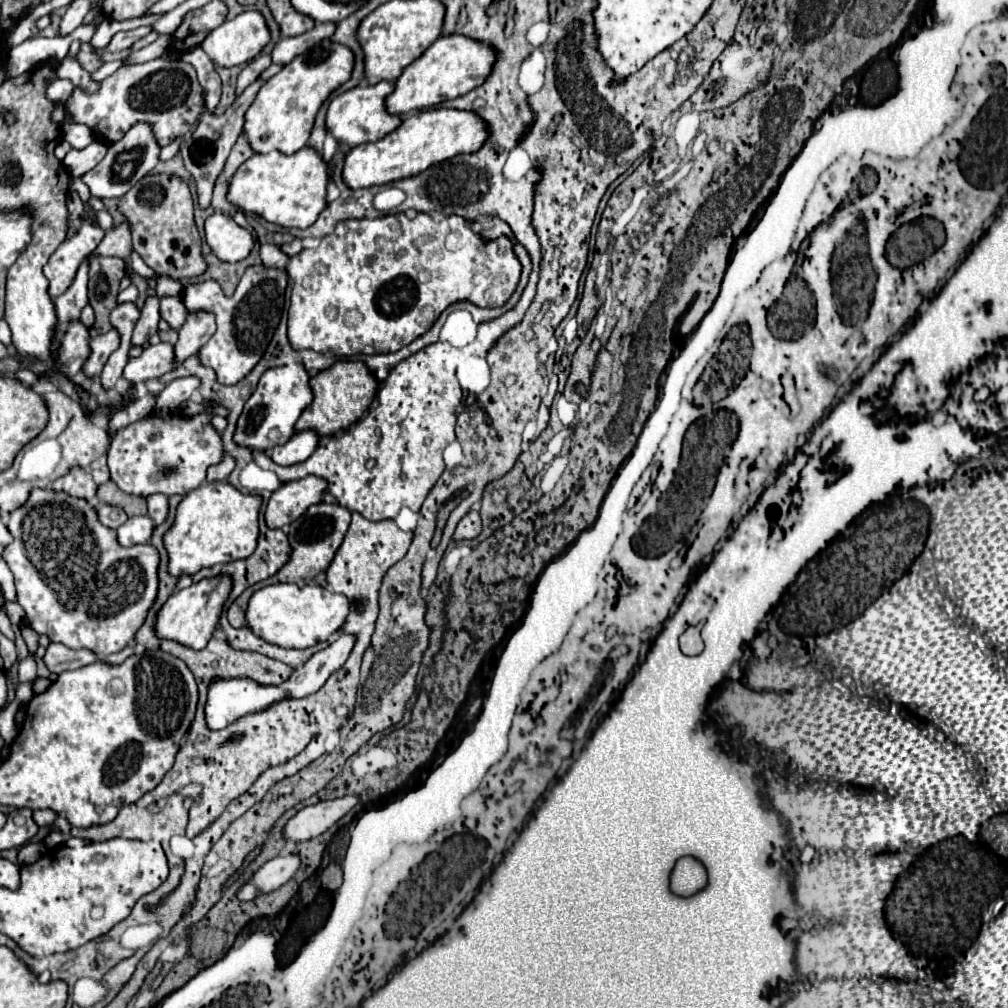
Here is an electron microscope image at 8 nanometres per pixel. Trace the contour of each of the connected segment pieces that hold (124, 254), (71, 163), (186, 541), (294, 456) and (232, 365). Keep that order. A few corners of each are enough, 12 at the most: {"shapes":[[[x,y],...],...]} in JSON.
{"shapes":[[[128,224],[106,232],[92,254],[126,260],[132,252]],[[92,142],[64,158],[72,178],[90,172],[104,156],[106,144]],[[204,482],[164,534],[168,574],[248,558],[260,496]],[[296,432],[272,450],[280,466],[300,464],[316,450],[318,434]],[[252,266],[236,292],[188,284],[188,312],[212,312],[198,360],[238,384],[264,356],[288,276]]]}

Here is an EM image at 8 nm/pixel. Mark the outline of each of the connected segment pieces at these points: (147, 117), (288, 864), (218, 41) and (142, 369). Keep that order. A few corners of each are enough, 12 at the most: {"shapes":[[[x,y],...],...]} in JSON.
{"shapes":[[[120,66],[66,100],[106,144],[148,122],[158,146],[198,122],[194,66]],[[282,854],[240,886],[238,900],[254,900],[284,886],[298,870],[294,854]],[[260,12],[214,28],[202,50],[216,66],[250,62],[268,44]],[[146,344],[128,358],[124,378],[130,384],[160,378],[176,368],[170,344]]]}

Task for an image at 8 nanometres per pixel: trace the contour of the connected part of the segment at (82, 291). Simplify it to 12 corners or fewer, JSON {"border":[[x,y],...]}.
{"border":[[88,258],[62,296],[54,298],[58,326],[54,356],[64,324],[80,318],[88,302]]}

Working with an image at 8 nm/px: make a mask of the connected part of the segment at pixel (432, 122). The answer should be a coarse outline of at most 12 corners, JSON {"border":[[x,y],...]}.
{"border":[[452,108],[402,118],[354,146],[342,180],[358,190],[476,152],[484,120]]}

